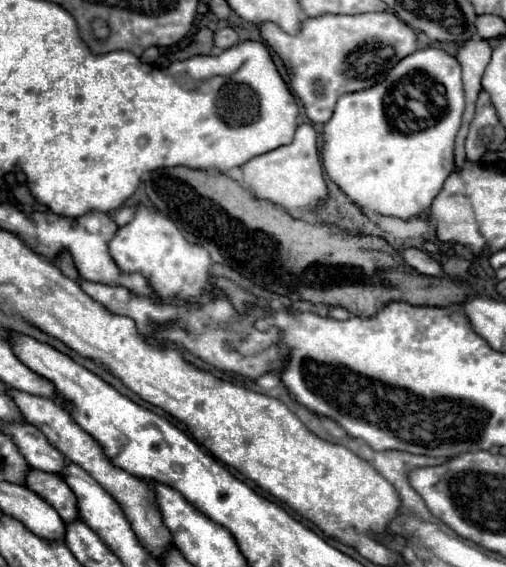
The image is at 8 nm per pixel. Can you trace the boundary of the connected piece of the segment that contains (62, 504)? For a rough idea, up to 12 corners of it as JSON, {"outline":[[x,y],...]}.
{"outline":[[31,469],[27,487],[63,521],[81,521],[75,493],[57,475]]}

